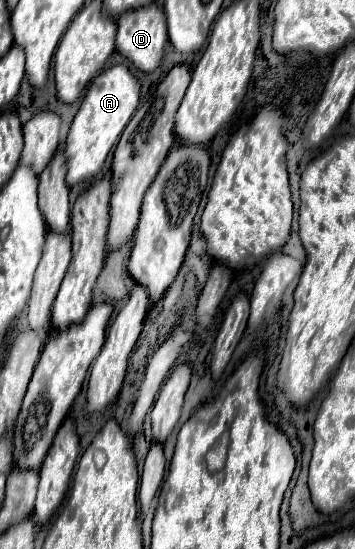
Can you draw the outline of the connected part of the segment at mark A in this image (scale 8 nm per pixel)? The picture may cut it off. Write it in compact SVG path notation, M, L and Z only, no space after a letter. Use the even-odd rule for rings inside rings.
M113 64L111 68L103 70L97 78L93 78L67 136L65 156L69 158L69 172L67 172L69 186L89 180L101 172L109 150L119 142L123 128L137 110L139 96L141 96L139 80L123 64Z

